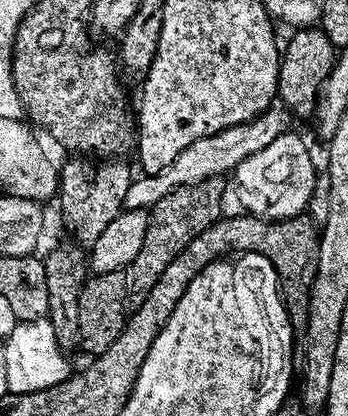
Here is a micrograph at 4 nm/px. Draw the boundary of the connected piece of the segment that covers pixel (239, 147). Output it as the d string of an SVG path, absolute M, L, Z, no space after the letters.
M274 103L267 111L253 117L249 122L234 124L212 136L195 140L194 143L190 143L190 147L186 147L186 151L182 151L182 155L178 155L178 159L174 159L174 163L170 163L162 171L137 176L132 182L130 191L126 191L124 209L147 210L154 203L158 203L162 195L170 195L172 189L233 172L242 159L260 151L267 144L272 143L278 135L289 132L293 126L291 123L294 123L292 114L284 108L283 104Z

